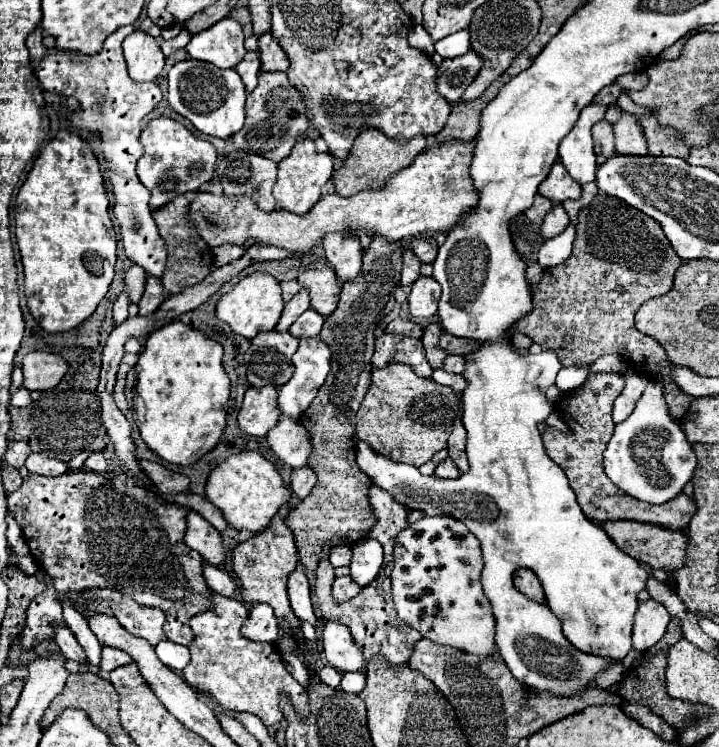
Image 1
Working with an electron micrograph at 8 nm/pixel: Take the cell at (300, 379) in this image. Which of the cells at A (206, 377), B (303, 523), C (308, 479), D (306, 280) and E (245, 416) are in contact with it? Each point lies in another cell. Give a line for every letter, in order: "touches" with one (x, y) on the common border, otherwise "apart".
A: apart
B: touches (327, 375)
C: apart
D: apart
E: touches (278, 402)

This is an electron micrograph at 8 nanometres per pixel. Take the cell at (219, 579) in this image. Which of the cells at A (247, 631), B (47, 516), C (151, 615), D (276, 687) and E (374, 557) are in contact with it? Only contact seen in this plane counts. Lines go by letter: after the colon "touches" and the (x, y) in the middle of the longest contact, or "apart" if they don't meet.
A: apart
B: touches (204, 577)
C: apart
D: touches (222, 594)
E: apart

